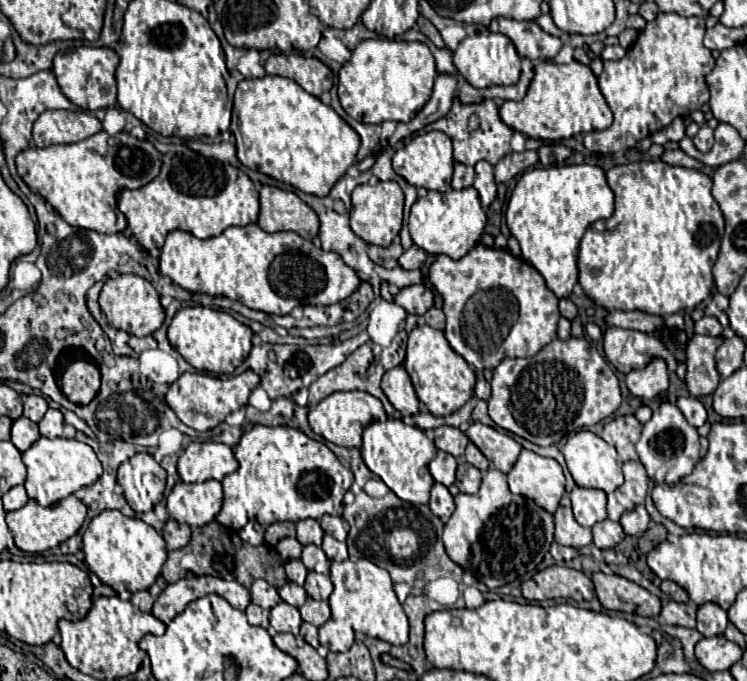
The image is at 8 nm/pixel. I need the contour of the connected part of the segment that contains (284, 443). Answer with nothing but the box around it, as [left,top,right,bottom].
[217,424,353,530]

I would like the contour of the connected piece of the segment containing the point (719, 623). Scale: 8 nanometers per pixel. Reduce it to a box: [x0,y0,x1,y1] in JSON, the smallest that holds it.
[697,602,729,636]

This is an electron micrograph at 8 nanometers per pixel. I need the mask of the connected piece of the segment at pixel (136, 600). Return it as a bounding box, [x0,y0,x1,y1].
[131,590,153,612]

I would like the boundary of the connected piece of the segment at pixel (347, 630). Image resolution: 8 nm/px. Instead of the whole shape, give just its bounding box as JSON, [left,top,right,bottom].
[319,620,353,652]

